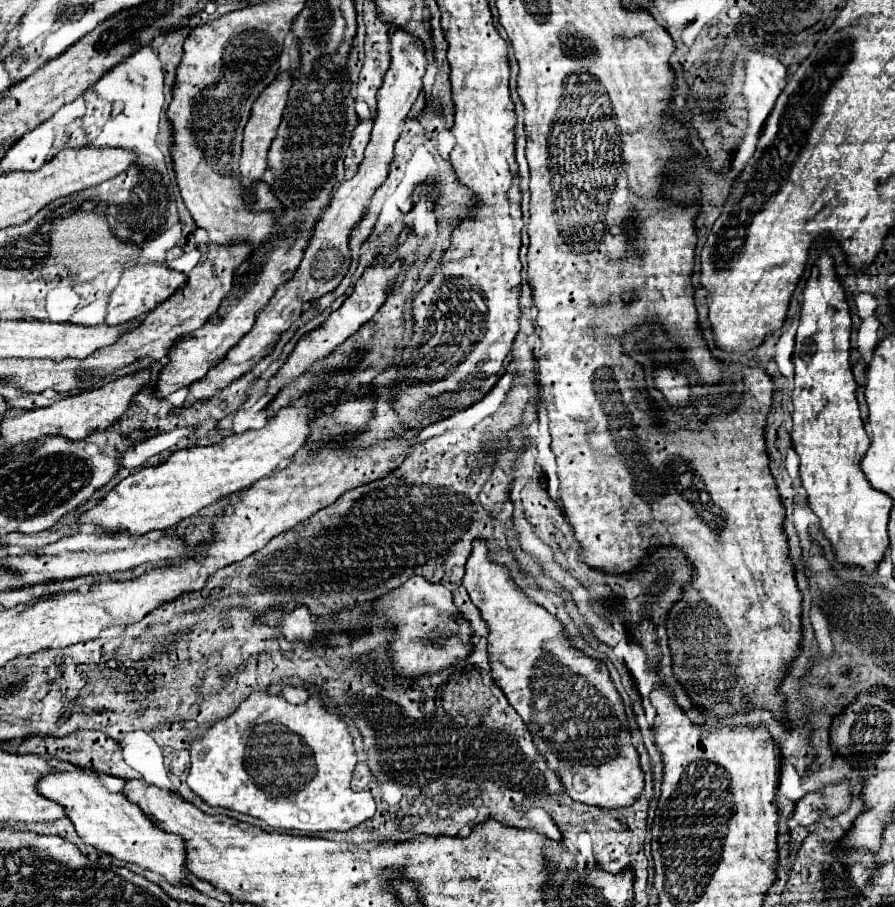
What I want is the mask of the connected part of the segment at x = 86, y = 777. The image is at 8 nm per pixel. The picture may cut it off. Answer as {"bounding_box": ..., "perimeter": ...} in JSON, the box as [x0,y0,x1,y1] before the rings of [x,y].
{"bounding_box":[37,770,187,886],"perimeter":[[[73,770],[47,774],[39,778],[37,792],[65,808],[67,818],[87,844],[111,854],[117,860],[133,862],[145,870],[157,872],[175,886],[181,884],[179,876],[187,872],[183,838],[159,830],[137,804],[129,802],[123,794],[109,792],[95,772]]]}

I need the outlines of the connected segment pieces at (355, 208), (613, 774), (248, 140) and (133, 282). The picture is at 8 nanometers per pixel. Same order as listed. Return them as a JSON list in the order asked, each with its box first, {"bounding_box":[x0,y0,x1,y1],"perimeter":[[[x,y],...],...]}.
[{"bounding_box":[183,30,427,408],"perimeter":[[[397,30],[395,34],[391,34],[391,68],[385,74],[383,86],[379,88],[379,104],[377,104],[377,116],[373,120],[371,140],[367,144],[365,158],[363,158],[355,178],[343,180],[339,184],[339,188],[333,192],[333,200],[327,206],[327,210],[321,214],[321,218],[315,226],[315,234],[305,250],[305,256],[303,256],[299,270],[293,274],[293,278],[287,284],[277,288],[271,302],[257,316],[251,332],[247,336],[243,336],[241,342],[237,346],[233,346],[229,350],[229,354],[211,372],[207,372],[207,376],[203,380],[197,380],[195,384],[189,386],[189,396],[183,402],[185,408],[193,406],[195,402],[213,398],[219,390],[227,388],[231,382],[245,376],[261,358],[265,358],[267,354],[273,352],[275,344],[279,342],[279,336],[285,330],[289,330],[291,324],[301,316],[303,304],[313,302],[313,300],[333,292],[341,284],[341,280],[347,274],[347,268],[351,264],[351,252],[349,252],[351,230],[363,220],[373,192],[387,180],[389,164],[393,160],[393,146],[403,130],[403,124],[405,124],[405,118],[407,118],[411,106],[415,104],[415,100],[421,92],[421,80],[425,76],[425,66],[427,66],[425,50],[423,50],[423,42],[419,42],[419,38],[405,34],[403,30]]]},{"bounding_box":[463,540,645,808],"perimeter":[[[483,540],[473,542],[463,586],[467,588],[471,602],[479,608],[481,618],[489,628],[487,652],[493,670],[493,682],[503,690],[509,704],[527,724],[535,746],[545,756],[547,766],[561,776],[567,794],[577,802],[601,808],[631,806],[643,792],[645,780],[639,768],[639,754],[631,744],[623,700],[609,678],[607,666],[601,660],[585,656],[569,644],[561,622],[547,610],[541,610],[541,606],[529,602],[529,598],[509,578],[507,566],[487,560],[487,546]]]},{"bounding_box":[241,74,291,188],"perimeter":[[[281,74],[275,82],[271,82],[271,86],[267,86],[267,90],[263,90],[263,94],[255,100],[255,106],[251,110],[249,122],[245,126],[245,136],[243,136],[243,154],[241,154],[241,186],[243,188],[251,188],[255,182],[259,182],[263,178],[263,172],[267,168],[267,150],[275,138],[277,126],[281,122],[281,114],[283,114],[283,106],[287,102],[287,90],[291,88],[291,76],[289,74]]]},{"bounding_box":[107,264,187,326],"perimeter":[[[137,264],[123,272],[117,288],[111,294],[109,308],[107,308],[107,324],[109,326],[121,326],[127,322],[133,322],[135,318],[155,310],[161,302],[171,298],[179,288],[187,284],[187,276],[181,272],[175,272],[163,264]]]}]

